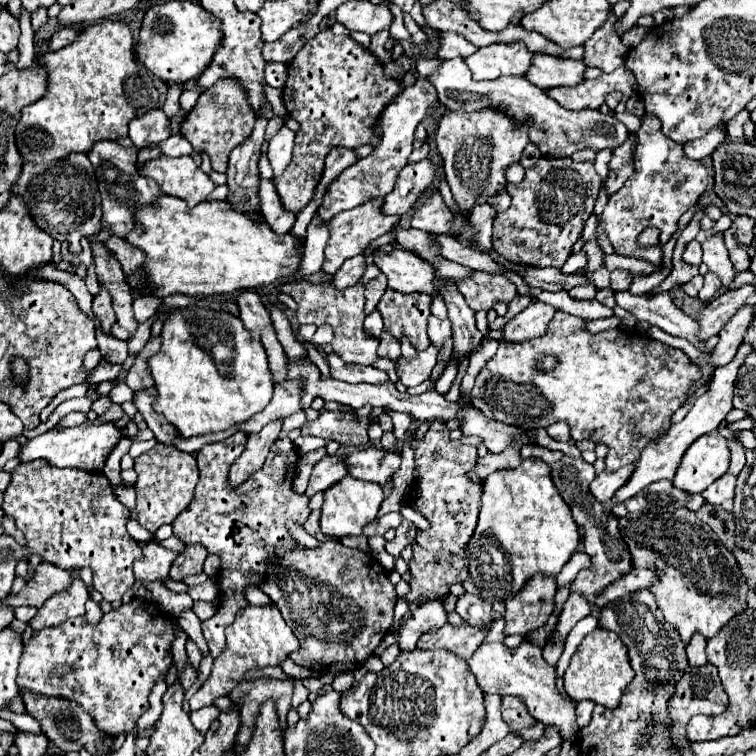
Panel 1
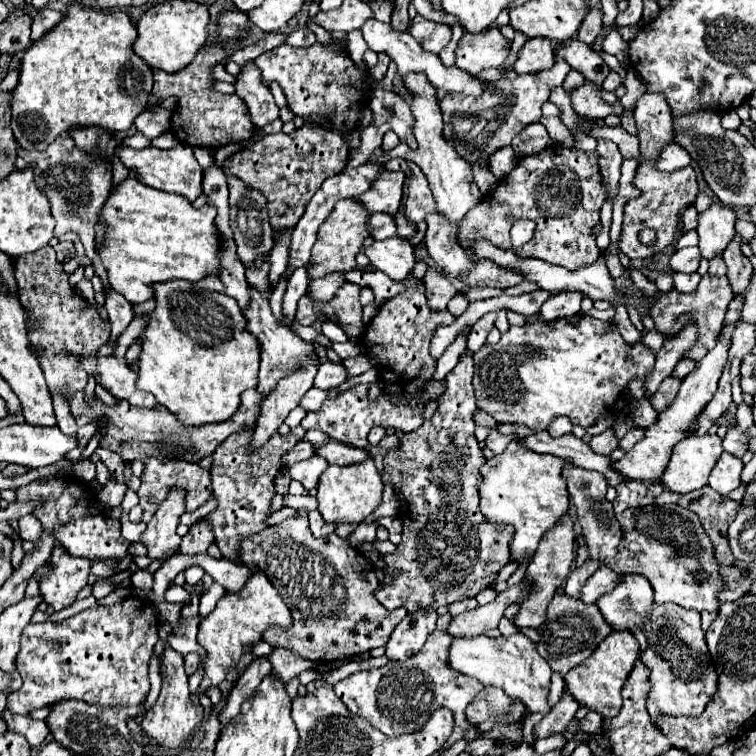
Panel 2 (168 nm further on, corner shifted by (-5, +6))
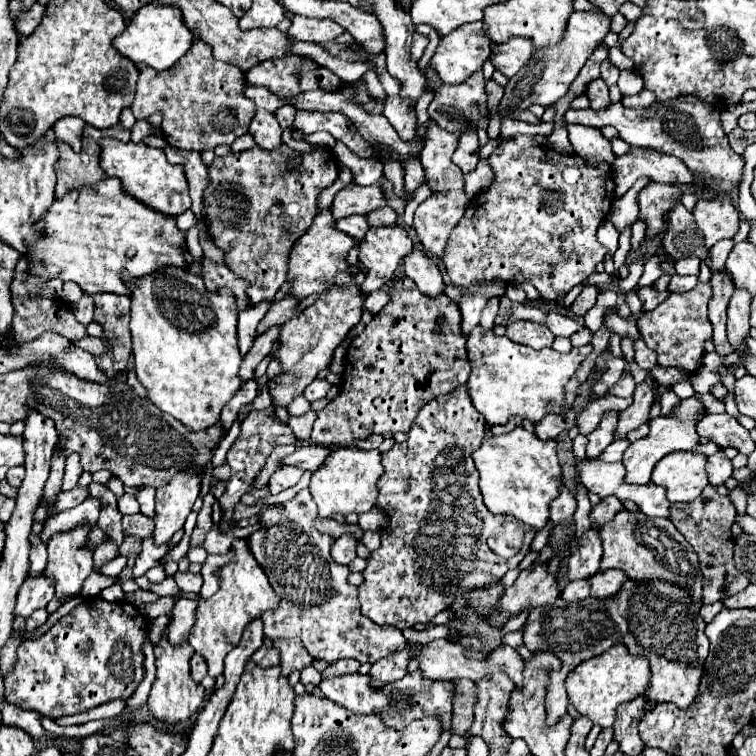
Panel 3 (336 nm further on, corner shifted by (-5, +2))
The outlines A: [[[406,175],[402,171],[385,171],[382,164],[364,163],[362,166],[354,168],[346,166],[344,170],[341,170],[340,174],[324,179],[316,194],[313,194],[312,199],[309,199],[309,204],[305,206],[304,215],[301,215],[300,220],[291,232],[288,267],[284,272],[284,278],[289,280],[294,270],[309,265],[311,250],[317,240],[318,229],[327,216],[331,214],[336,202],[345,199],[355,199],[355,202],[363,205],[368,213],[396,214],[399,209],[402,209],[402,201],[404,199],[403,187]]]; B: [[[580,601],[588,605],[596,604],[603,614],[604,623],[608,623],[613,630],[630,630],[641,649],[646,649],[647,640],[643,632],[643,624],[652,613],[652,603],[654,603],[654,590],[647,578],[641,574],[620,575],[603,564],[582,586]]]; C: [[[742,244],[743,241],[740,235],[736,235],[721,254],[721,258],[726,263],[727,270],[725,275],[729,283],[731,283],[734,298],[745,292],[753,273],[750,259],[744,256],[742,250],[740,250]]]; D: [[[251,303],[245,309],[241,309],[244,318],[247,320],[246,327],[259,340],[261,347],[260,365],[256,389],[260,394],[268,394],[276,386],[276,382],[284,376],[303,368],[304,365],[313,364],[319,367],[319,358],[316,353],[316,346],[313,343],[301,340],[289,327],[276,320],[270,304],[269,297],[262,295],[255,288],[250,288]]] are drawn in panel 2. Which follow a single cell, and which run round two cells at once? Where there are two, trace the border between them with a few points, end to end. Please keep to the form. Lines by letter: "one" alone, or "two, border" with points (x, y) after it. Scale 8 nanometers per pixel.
A: two, border (384, 172), (381, 172), (374, 179), (364, 193), (354, 198)
B: two, border (622, 575), (615, 588), (603, 593), (595, 601), (596, 603)
C: one
D: one

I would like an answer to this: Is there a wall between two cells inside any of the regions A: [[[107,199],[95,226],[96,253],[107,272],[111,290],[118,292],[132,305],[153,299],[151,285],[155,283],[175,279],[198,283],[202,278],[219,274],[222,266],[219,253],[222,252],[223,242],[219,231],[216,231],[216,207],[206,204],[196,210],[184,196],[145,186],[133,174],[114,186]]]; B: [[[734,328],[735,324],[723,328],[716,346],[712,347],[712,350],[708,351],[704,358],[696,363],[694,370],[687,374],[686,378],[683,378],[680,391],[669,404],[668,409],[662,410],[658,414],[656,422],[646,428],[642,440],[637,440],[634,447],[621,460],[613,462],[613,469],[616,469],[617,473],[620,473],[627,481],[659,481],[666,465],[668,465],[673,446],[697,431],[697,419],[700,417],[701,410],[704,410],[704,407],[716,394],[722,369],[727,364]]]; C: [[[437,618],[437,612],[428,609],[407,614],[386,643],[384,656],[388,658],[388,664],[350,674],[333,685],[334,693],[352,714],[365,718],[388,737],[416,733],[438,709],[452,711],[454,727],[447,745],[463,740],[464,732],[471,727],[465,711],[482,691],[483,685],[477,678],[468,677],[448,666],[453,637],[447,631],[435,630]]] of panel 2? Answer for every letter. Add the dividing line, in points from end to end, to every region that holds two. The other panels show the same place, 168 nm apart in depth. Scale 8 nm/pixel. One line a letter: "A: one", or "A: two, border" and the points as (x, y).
A: one
B: one
C: two, border (435, 630), (425, 640), (419, 650), (408, 659), (389, 661)

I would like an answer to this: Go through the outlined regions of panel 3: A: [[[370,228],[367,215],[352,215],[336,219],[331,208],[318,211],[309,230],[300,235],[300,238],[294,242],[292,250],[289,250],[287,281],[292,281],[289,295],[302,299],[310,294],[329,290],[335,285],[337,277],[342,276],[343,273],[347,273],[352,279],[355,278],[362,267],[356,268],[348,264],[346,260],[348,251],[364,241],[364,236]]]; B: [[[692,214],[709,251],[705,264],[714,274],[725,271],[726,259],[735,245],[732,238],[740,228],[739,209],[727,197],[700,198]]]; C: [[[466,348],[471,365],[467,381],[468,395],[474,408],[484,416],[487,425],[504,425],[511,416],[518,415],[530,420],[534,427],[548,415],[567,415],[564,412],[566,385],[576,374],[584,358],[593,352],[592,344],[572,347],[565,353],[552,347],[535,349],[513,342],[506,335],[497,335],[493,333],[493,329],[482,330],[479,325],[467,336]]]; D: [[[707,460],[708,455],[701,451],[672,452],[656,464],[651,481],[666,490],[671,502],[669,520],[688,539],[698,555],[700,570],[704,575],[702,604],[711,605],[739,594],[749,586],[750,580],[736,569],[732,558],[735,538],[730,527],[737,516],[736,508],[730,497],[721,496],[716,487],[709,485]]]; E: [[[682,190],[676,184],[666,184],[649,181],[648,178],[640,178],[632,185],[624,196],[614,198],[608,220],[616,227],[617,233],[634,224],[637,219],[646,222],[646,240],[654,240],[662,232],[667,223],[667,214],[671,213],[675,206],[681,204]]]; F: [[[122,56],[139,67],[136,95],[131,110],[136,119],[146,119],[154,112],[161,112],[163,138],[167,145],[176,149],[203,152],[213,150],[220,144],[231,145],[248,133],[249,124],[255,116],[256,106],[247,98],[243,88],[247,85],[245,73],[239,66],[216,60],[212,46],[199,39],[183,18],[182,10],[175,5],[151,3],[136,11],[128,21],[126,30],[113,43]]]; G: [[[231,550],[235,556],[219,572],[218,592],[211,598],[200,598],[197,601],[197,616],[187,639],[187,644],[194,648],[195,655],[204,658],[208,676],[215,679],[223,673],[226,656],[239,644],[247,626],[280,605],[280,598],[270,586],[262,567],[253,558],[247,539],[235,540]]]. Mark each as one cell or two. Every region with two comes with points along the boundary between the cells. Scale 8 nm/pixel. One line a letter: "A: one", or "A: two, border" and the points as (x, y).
A: two, border (337, 219), (335, 225), (351, 235), (358, 243)
B: two, border (731, 239), (719, 239), (708, 250)
C: one
D: two, border (709, 485), (689, 501), (674, 501), (671, 503)
E: two, border (648, 180), (637, 194), (637, 218)
F: two, border (198, 39), (170, 68), (157, 70), (143, 64), (138, 66)
G: one

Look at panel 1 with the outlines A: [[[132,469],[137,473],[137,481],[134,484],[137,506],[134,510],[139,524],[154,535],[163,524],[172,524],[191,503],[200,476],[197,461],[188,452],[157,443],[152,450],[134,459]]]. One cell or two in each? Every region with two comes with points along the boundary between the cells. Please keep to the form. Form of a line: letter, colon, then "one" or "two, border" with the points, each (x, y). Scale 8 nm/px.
A: one

